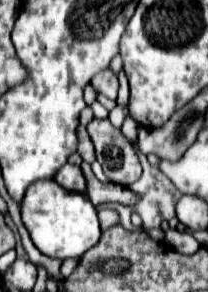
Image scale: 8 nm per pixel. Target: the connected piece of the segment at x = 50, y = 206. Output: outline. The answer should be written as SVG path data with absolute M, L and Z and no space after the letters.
M39 180L27 188L27 196L21 204L23 224L31 234L33 244L51 258L79 258L101 238L97 210L85 194L63 190L55 180Z

